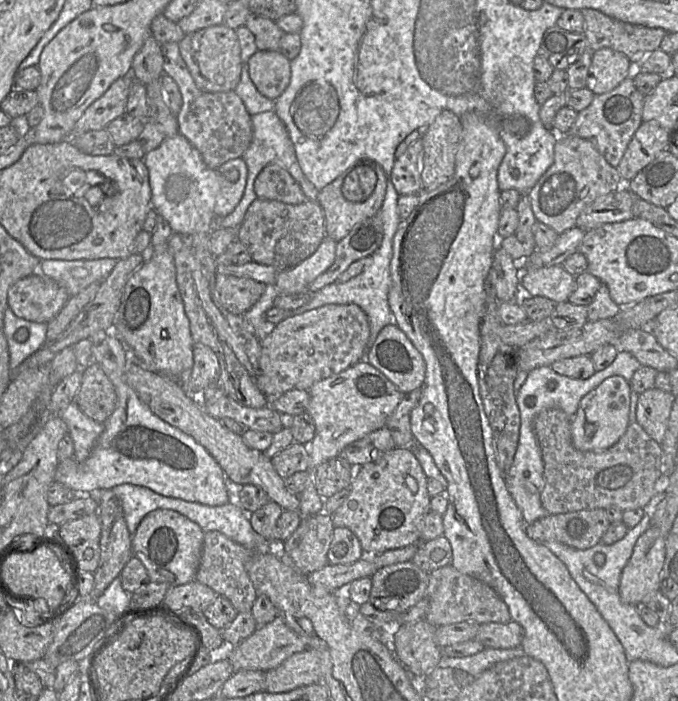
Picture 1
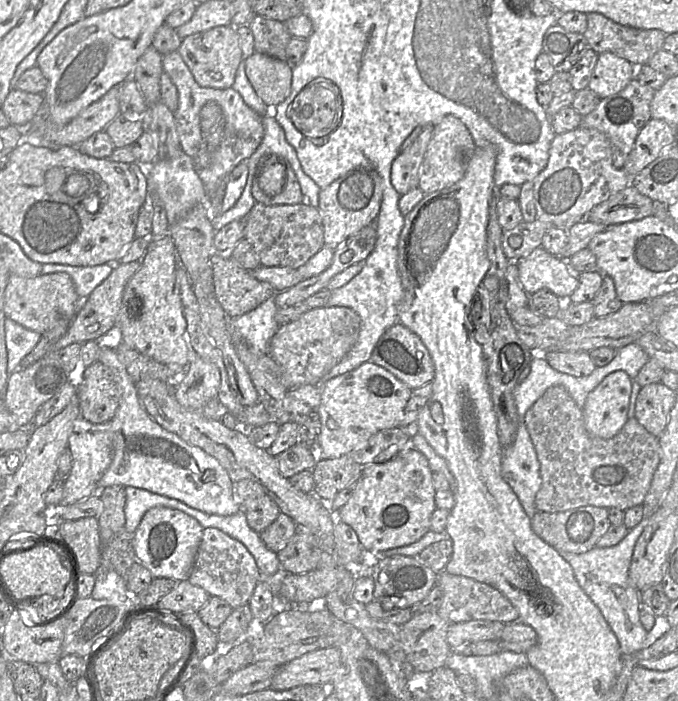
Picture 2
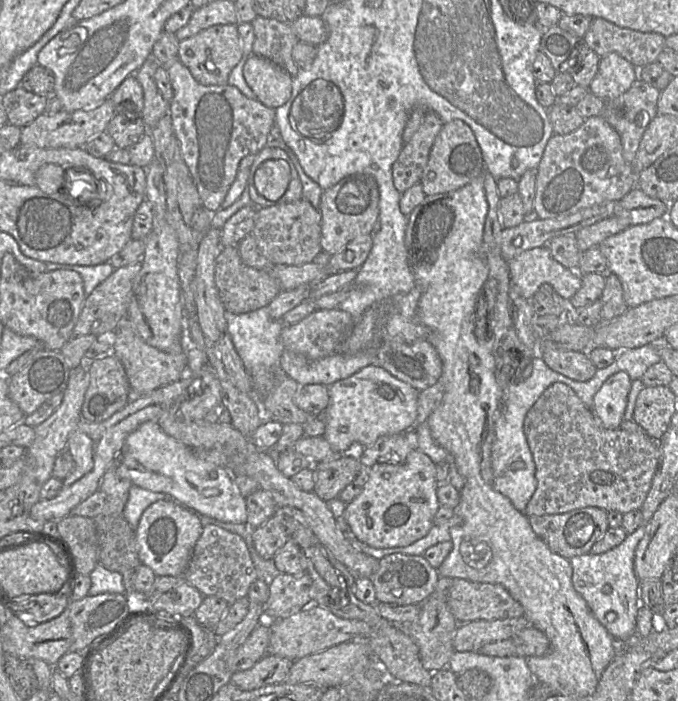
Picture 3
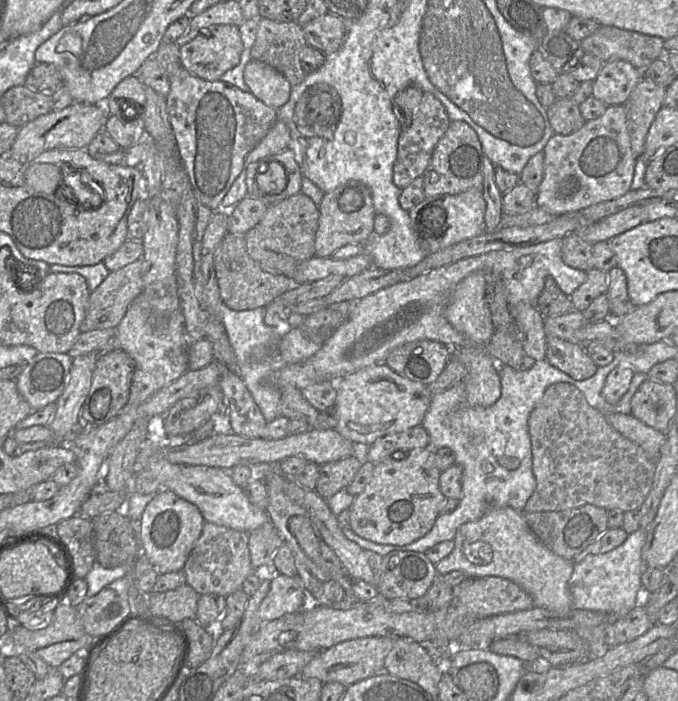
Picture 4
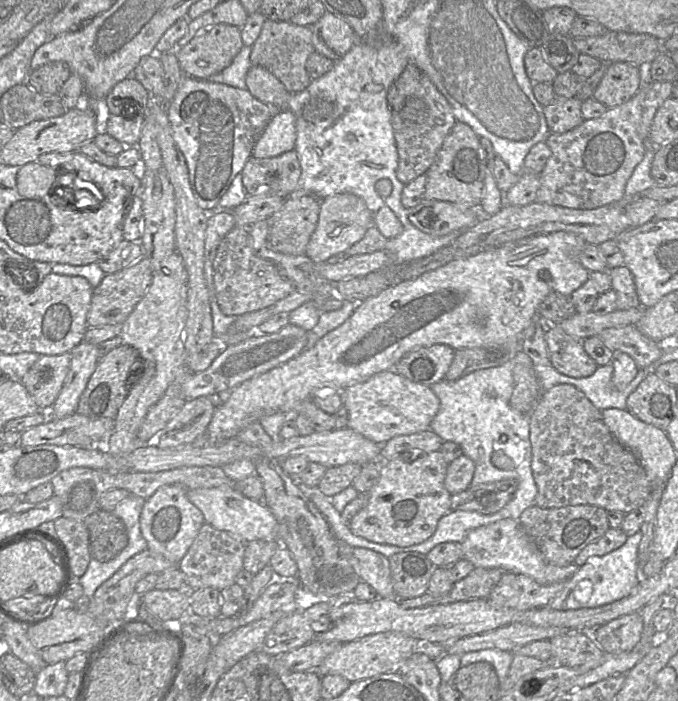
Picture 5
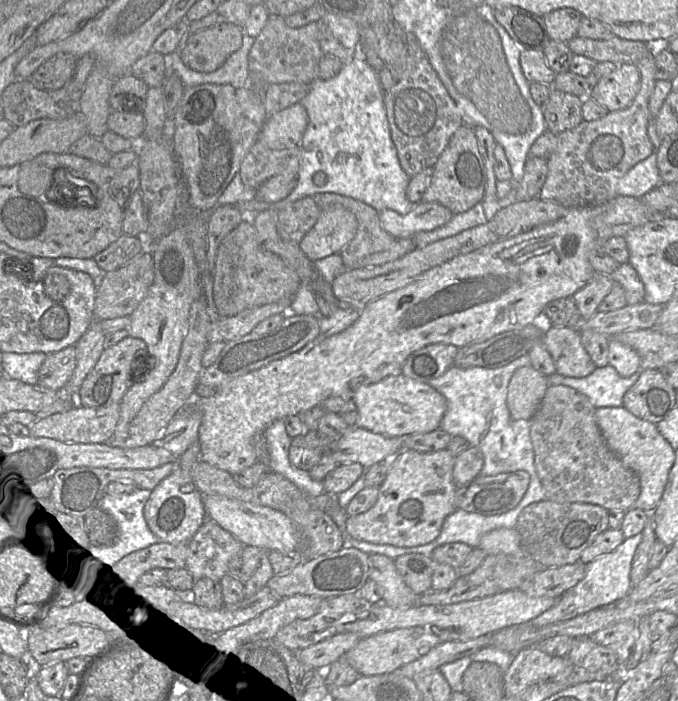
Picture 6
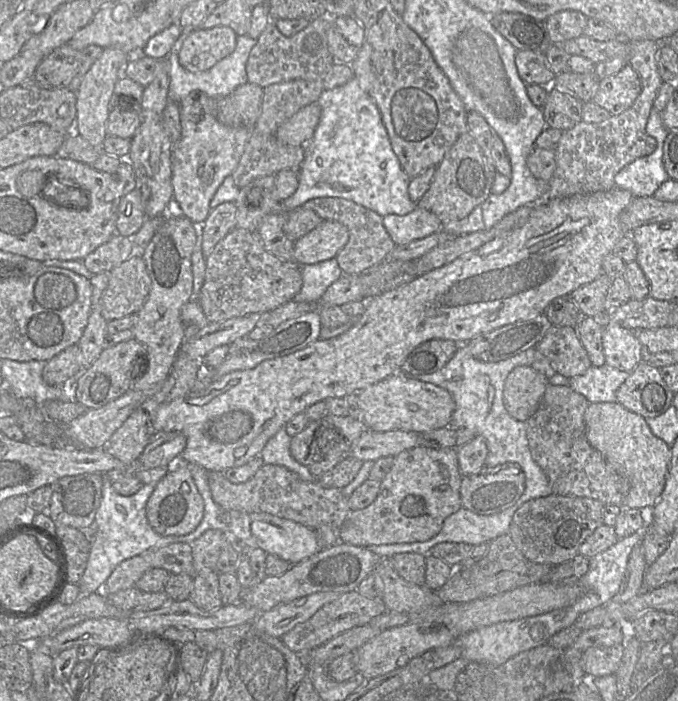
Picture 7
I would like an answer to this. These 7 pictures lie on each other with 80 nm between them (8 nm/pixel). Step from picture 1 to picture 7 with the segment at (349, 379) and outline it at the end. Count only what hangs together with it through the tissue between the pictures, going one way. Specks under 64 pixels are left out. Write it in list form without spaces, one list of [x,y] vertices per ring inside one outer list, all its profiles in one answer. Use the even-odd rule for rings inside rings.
[[[397,372],[358,393],[362,421],[374,432],[393,430],[430,432],[451,424],[455,402],[449,391],[432,383],[422,382]]]

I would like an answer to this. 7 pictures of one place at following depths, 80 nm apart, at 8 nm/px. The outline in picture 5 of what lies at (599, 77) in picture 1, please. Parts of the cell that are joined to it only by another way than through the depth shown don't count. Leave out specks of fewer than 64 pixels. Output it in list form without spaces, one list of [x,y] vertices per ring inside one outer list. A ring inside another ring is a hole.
[[[626,62],[607,64],[606,71],[593,92],[592,98],[607,109],[629,101],[643,85],[643,70]]]

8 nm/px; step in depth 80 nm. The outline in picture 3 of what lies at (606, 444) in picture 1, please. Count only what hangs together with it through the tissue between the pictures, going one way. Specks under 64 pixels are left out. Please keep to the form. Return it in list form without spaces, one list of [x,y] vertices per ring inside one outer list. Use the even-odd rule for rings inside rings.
[[[619,371],[608,377],[595,394],[592,411],[604,427],[620,428],[631,386],[630,376]]]

